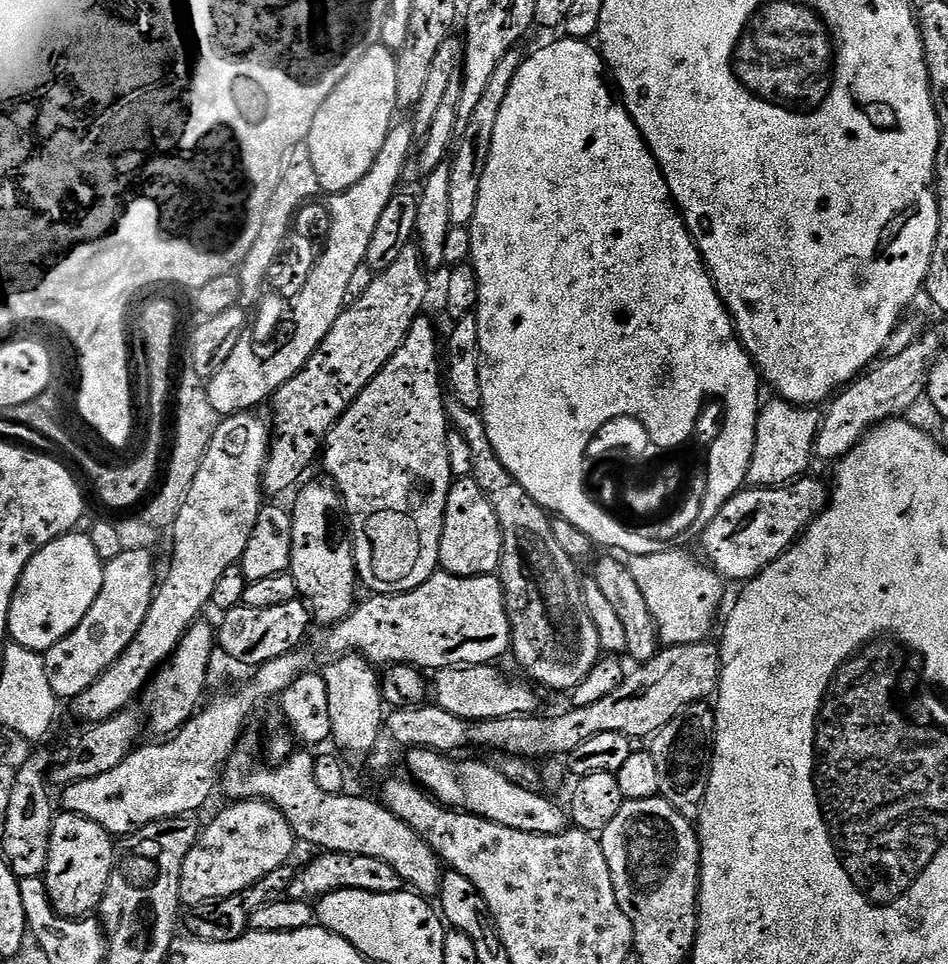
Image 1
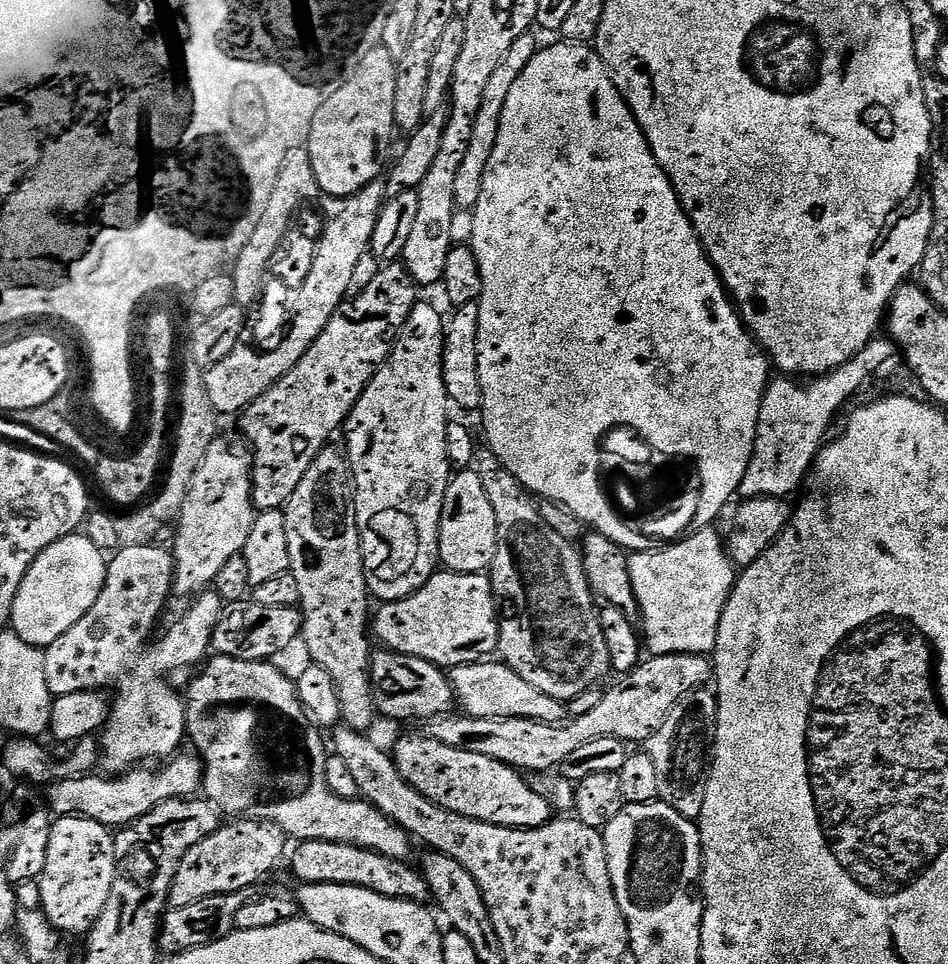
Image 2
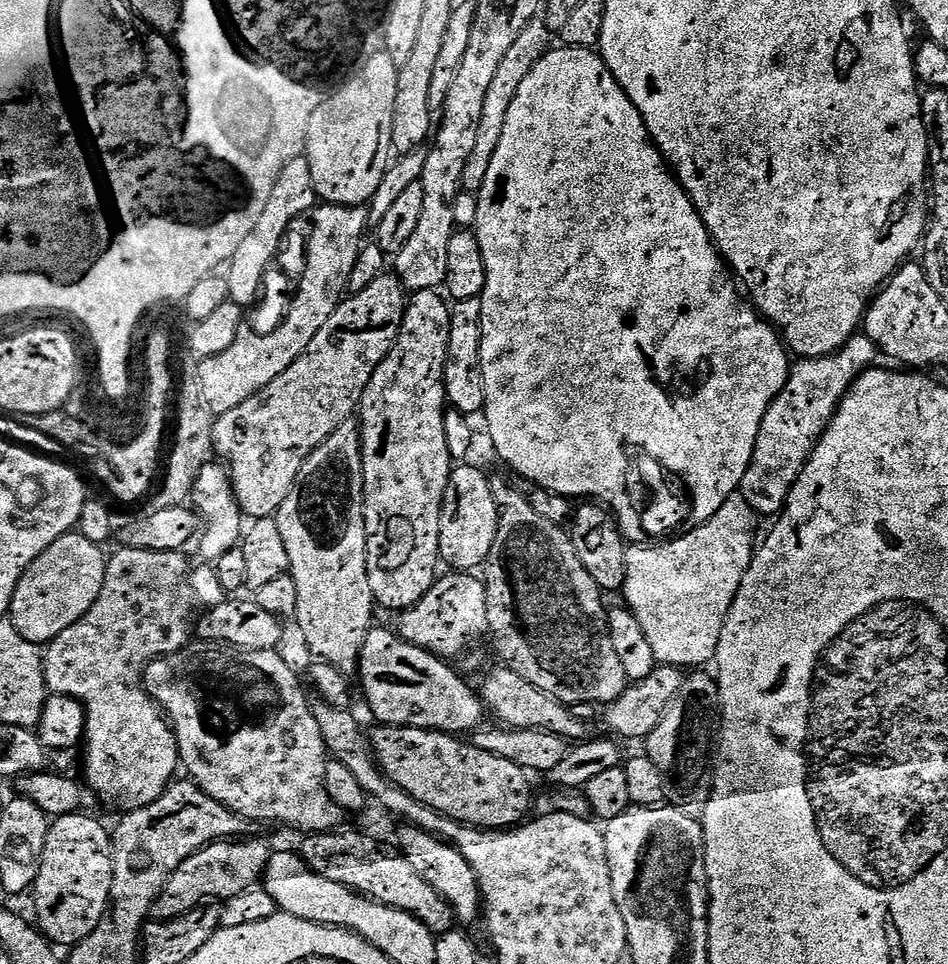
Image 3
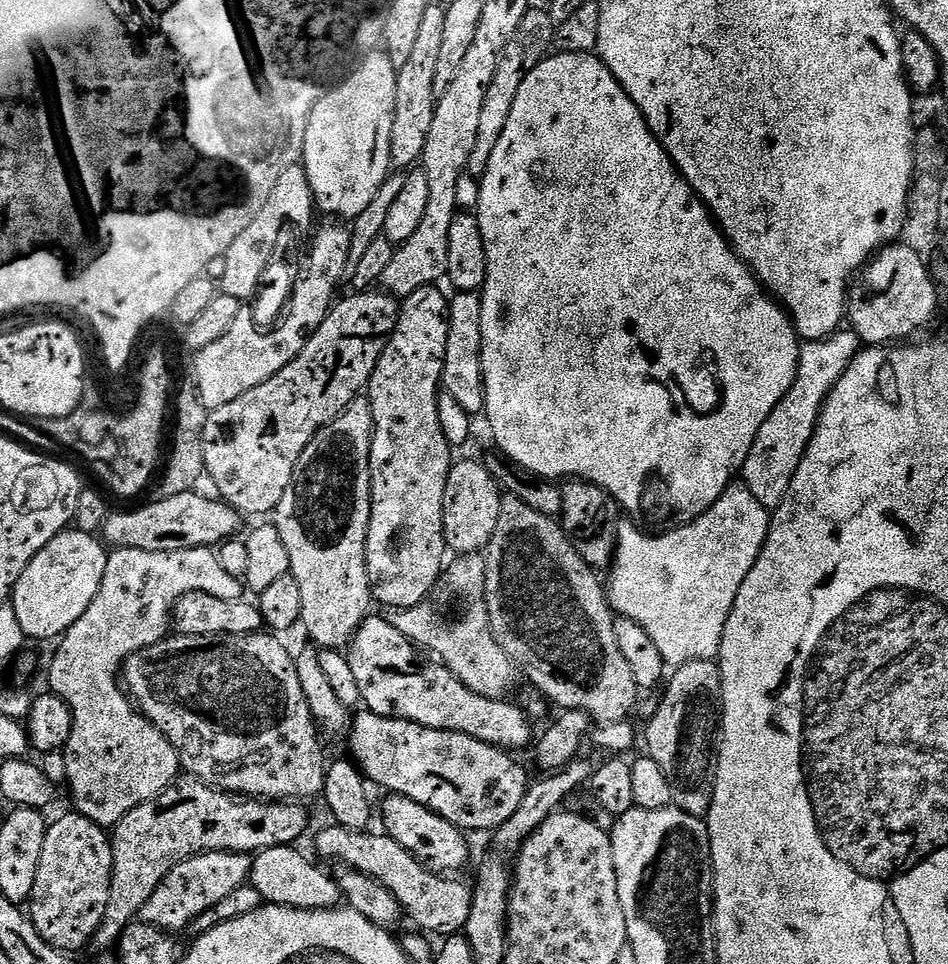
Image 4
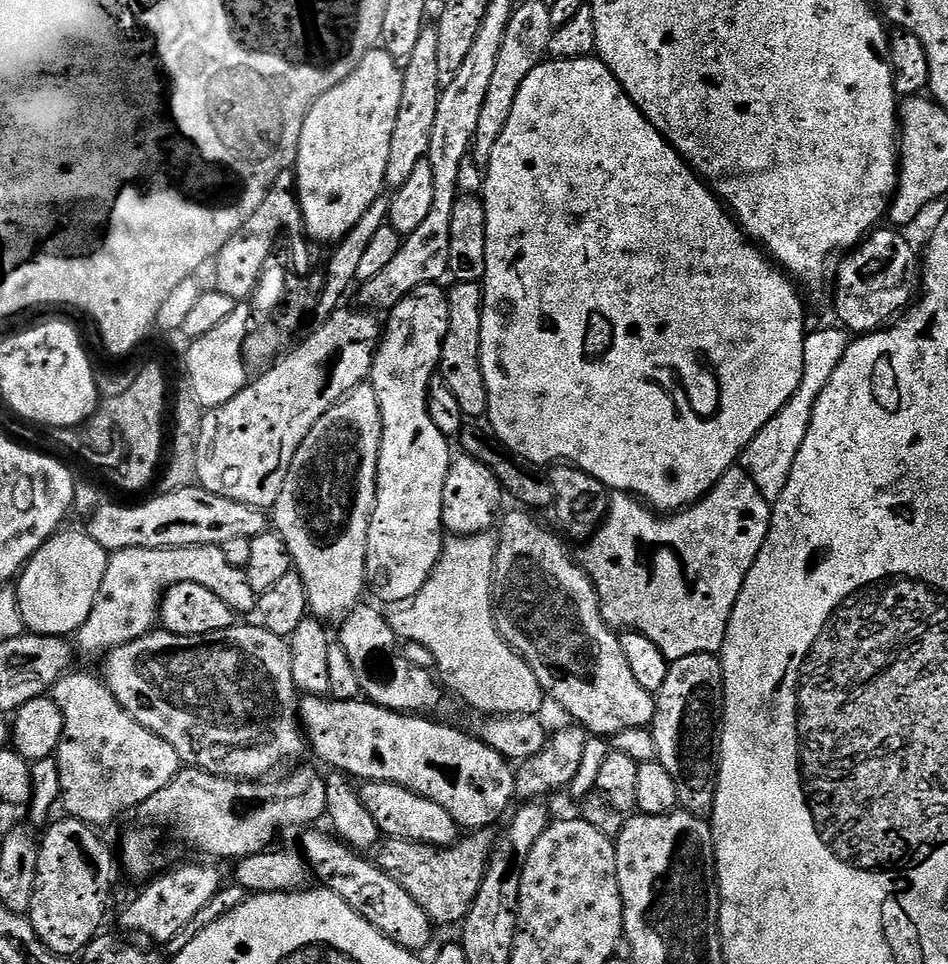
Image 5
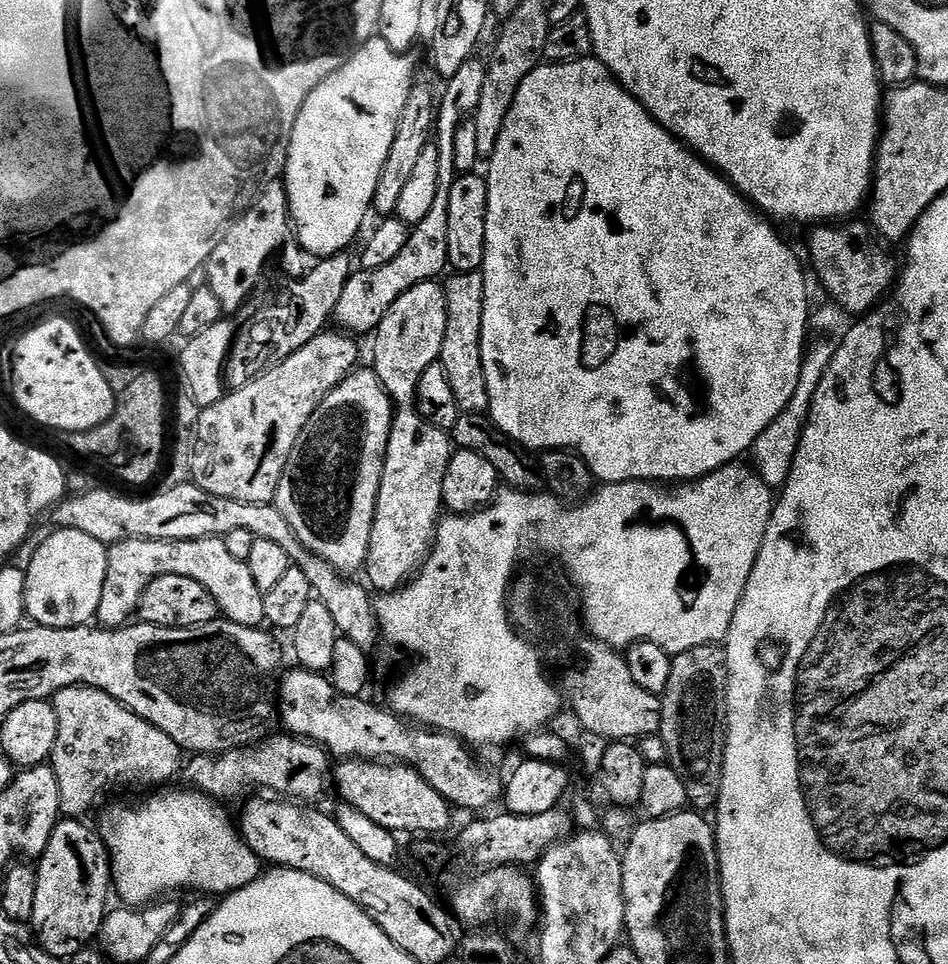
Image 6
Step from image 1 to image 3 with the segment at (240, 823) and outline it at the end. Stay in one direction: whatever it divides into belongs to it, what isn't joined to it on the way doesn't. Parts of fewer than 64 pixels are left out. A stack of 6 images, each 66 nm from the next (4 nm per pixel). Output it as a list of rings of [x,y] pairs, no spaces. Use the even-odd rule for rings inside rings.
[[[233,838],[219,840],[198,850],[166,882],[162,894],[156,899],[152,916],[157,921],[177,919],[187,912],[194,911],[205,902],[223,902],[240,895],[248,889],[255,889],[261,883],[264,867],[270,855],[270,847],[264,840]]]

